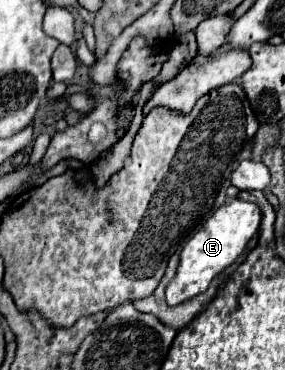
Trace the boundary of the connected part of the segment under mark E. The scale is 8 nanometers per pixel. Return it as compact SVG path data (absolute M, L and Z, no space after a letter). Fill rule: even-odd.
M232 199L232 201L224 203L222 207L218 207L206 219L206 223L192 235L192 239L184 245L184 249L180 253L178 271L166 287L166 303L180 305L182 301L204 293L208 289L210 281L240 257L240 253L244 251L248 241L256 235L260 221L262 221L262 215L260 215L260 209L256 203Z

